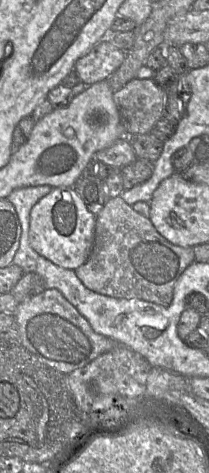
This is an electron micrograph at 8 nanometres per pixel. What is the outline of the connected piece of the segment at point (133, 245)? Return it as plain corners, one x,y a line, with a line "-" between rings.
118,196
109,199
96,215
94,244
90,256
74,271
84,286
95,293
119,299
140,299
168,307
172,302
177,280
193,262
193,247
181,247
170,243
160,235
149,218
137,213

